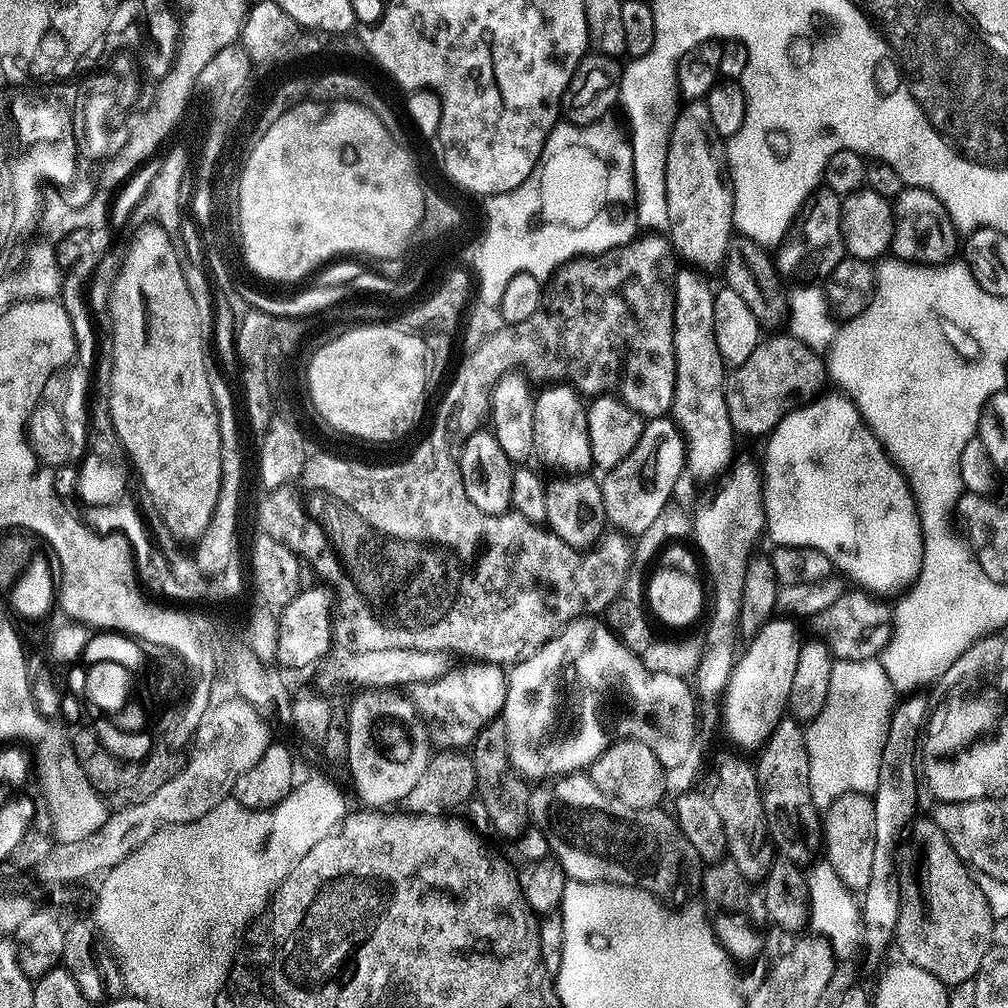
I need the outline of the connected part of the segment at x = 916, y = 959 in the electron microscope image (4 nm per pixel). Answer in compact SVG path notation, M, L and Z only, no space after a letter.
M931 818L913 819L911 830L916 831L920 843L920 896L924 899L924 929L920 940L908 948L907 963L918 966L946 986L966 982L982 966L992 943L994 919L990 906L976 884L969 865L961 860L956 848L942 834Z

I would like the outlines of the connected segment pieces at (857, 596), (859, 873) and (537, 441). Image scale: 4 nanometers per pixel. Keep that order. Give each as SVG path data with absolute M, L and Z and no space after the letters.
M850 590L839 596L826 610L819 612L812 624L821 639L826 641L835 659L864 661L875 659L884 651L891 636L894 616L890 608L860 590Z
M849 794L838 798L830 807L826 809L822 816L822 852L826 855L826 863L832 867L834 874L843 882L844 887L853 894L863 893L864 889L870 885L870 876L873 873L873 857L875 842L875 820L874 804L867 795Z
M556 382L543 389L544 393L535 397L533 442L535 451L552 468L561 468L564 474L584 474L593 467L590 454L590 438L588 437L588 410L581 393L567 382Z

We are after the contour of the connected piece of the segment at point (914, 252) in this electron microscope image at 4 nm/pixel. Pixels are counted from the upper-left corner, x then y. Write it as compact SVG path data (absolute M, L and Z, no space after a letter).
M905 186L896 196L894 201L894 234L892 235L891 255L898 260L908 260L911 264L926 264L935 266L946 264L953 259L955 250L958 248L958 233L952 224L950 214L930 194L921 188L910 188Z

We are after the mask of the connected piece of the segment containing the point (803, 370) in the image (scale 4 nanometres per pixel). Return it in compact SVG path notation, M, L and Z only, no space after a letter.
M787 334L776 336L773 340L765 339L756 347L754 354L750 354L750 358L746 358L746 362L735 365L727 373L724 381L726 410L730 414L733 432L741 437L767 437L776 429L778 422L782 422L782 418L786 414L790 414L795 408L800 408L803 404L810 404L817 399L825 391L824 383L827 385L829 380L825 357L817 349L808 348L802 341L795 340Z

